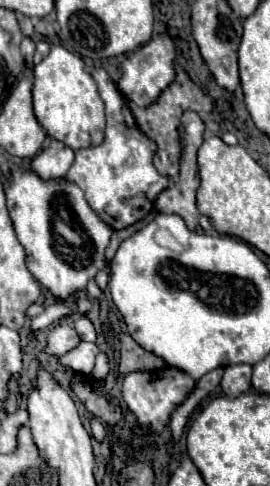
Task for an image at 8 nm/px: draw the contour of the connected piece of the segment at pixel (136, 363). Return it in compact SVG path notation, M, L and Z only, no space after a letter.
M120 334L120 342L122 342L122 352L120 352L120 372L122 374L136 372L136 370L158 370L166 366L162 358L154 356L152 352L146 352L128 334Z

